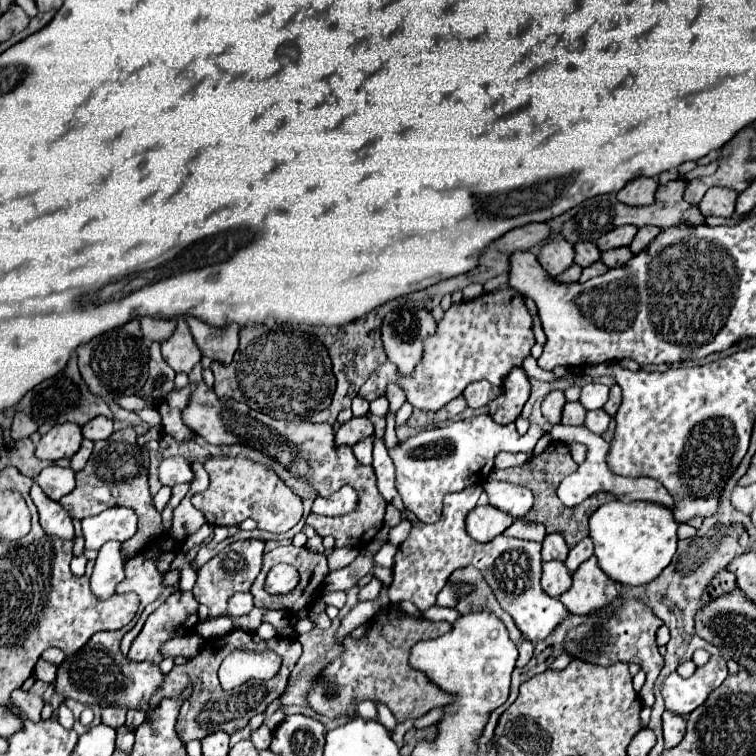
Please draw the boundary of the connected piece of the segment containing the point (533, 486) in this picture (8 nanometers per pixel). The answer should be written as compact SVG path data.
M551 442L551 444L547 446L547 450L545 450L543 454L539 454L539 456L533 456L529 464L507 468L507 470L493 470L491 476L493 476L495 480L505 480L505 482L513 482L513 484L527 486L527 488L533 492L533 496L535 496L535 504L533 504L533 508L525 514L523 520L543 524L549 534L551 534L551 532L563 534L565 540L567 540L567 546L573 548L577 542L581 542L583 538L587 538L587 534L589 534L589 516L591 516L601 504L613 500L611 494L601 492L601 494L595 494L595 496L591 496L589 500L581 502L579 506L573 506L573 508L563 506L563 502L559 502L555 490L557 490L559 482L561 482L565 476L569 476L571 472L575 472L575 466L577 466L577 464L573 462L567 444L563 444L563 442Z

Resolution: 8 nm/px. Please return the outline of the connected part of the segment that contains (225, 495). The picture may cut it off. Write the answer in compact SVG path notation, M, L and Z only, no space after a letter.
M211 456L205 460L205 470L211 478L209 488L191 498L193 506L203 512L211 526L237 526L247 518L257 522L259 530L267 532L287 532L303 516L301 498L271 470L267 464L253 462L245 456Z

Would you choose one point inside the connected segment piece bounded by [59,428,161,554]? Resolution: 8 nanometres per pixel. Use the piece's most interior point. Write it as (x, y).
(116, 475)

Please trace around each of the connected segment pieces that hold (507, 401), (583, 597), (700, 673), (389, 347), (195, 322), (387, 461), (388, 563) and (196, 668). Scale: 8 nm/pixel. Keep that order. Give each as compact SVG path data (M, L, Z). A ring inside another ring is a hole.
M523 368L511 370L511 374L503 382L501 396L489 404L489 416L497 424L515 422L523 410L523 404L529 398L529 390L531 390L531 384L529 384L529 378L523 372Z
M593 556L573 572L573 584L565 594L559 596L559 600L571 614L589 616L591 612L601 610L617 598L607 594L609 588L619 590L621 586L607 578L607 574L603 574L603 570L597 564L597 558Z
M711 656L709 662L695 670L691 678L681 678L677 672L669 674L661 682L661 696L665 710L687 716L701 706L707 696L723 684L727 678L727 662L721 656Z
M407 302L395 310L391 310L383 324L381 324L381 338L383 338L383 348L387 350L387 358L389 362L393 362L403 374L411 374L413 368L417 366L421 354L423 354L423 342L427 336L433 336L435 334L435 320L431 316L429 310L425 308L415 308L413 302Z
M187 316L187 324L191 334L201 350L201 354L209 356L211 360L219 360L221 364L229 364L237 346L239 346L239 326L231 324L225 328L207 326L199 318Z
M375 440L375 448L373 448L373 470L375 470L375 476L377 476L377 488L379 492L383 494L383 498L387 502L391 502L393 506L397 506L401 512L405 510L401 498L399 498L399 492L395 488L395 468L393 468L393 462L387 454L387 448L385 448L385 442L383 440Z
M385 544L377 554L375 554L375 566L383 566L383 568L391 568L393 566L393 558L395 558L397 548L393 544Z
M233 628L231 634L225 634L223 638L203 640L197 656L189 658L183 666L173 666L173 670L165 676L161 688L151 696L151 704L155 706L163 698L178 698L179 690L183 690L187 686L187 682L195 682L195 686L193 686L195 690L193 690L191 698L181 706L179 718L177 718L177 724L175 724L177 736L183 742L189 742L189 740L195 740L195 738L203 740L207 734L213 734L213 732L219 732L219 730L233 734L235 730L245 728L255 714L265 712L265 708L283 694L287 680L289 680L289 674L291 674L291 666L295 666L299 656L301 656L301 644L297 640L289 638L289 636L277 636L273 640L261 640L255 630ZM235 648L251 648L251 650L257 650L257 652L273 650L283 658L283 666L277 672L277 676L273 676L271 680L265 680L265 682L249 680L235 690L223 690L219 686L219 680L217 680L217 668L219 668L221 660Z

